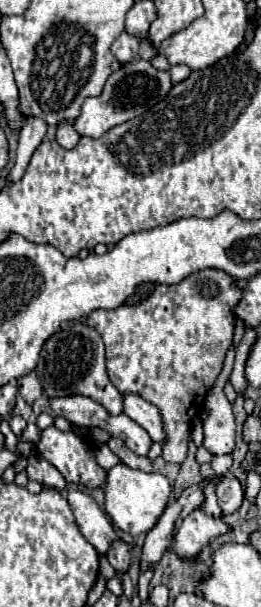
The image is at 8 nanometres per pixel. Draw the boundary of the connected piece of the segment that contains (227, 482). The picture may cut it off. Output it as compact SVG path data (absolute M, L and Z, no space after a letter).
M227 474L221 478L221 484L217 486L217 498L223 514L233 514L235 510L239 510L243 496L245 496L243 486L233 474Z

